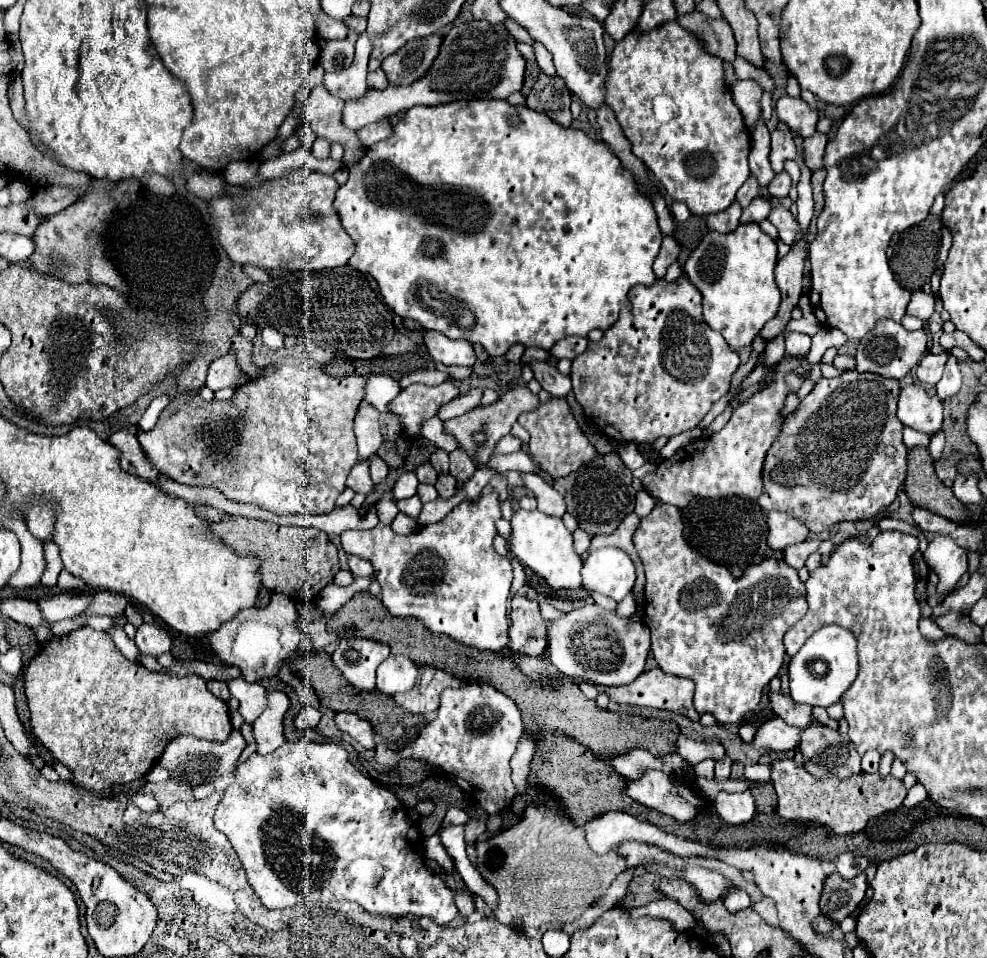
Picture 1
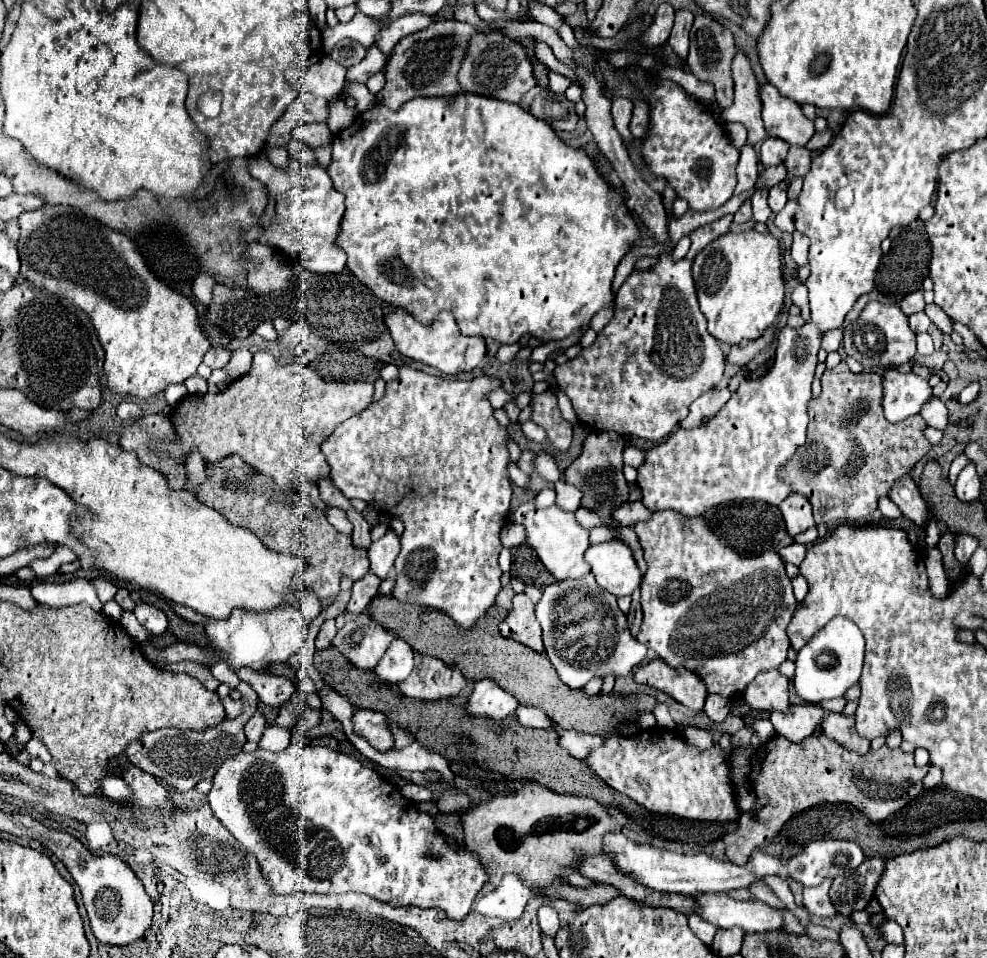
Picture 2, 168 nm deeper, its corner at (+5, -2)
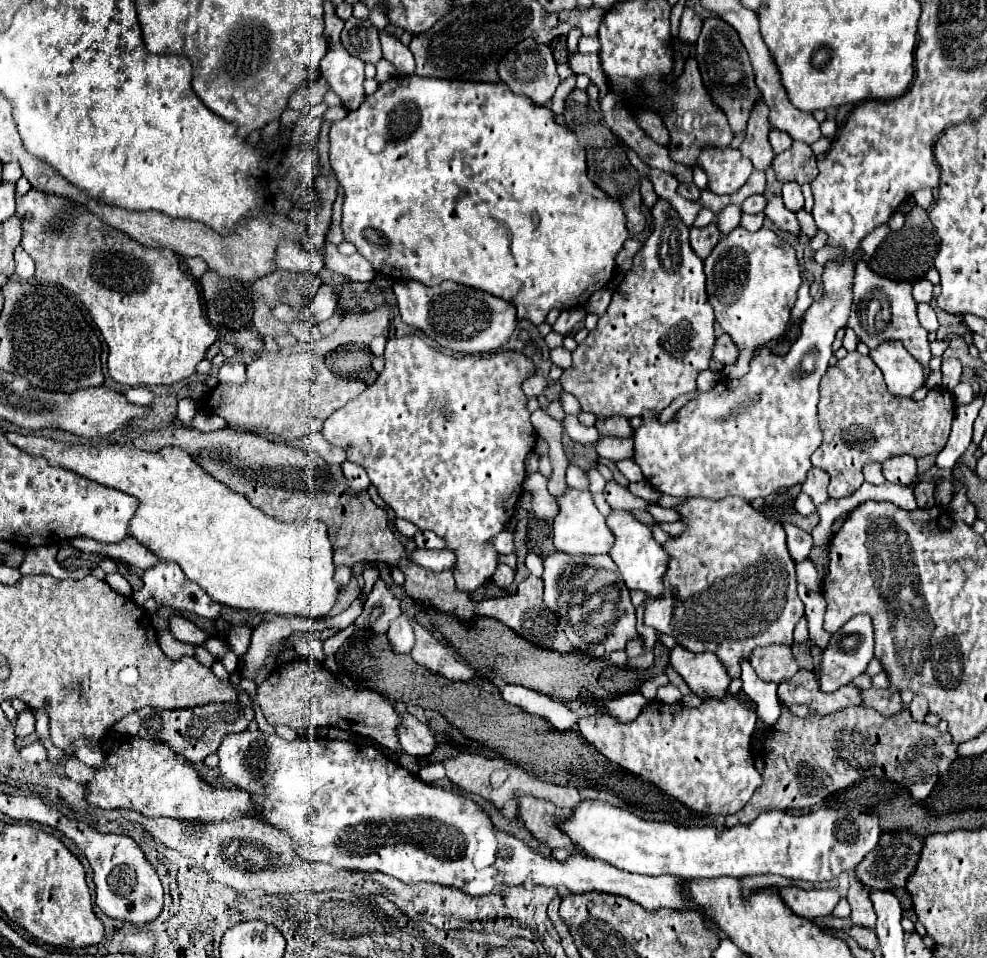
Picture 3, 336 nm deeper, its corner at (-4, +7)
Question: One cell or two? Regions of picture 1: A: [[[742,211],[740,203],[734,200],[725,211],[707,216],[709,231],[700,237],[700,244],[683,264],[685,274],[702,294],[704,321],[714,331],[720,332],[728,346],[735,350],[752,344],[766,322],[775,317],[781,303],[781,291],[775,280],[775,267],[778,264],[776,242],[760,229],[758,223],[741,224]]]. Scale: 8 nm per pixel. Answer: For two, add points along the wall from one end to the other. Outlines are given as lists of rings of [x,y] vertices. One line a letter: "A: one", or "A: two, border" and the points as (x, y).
A: two, border (741, 224), (725, 233), (709, 230)

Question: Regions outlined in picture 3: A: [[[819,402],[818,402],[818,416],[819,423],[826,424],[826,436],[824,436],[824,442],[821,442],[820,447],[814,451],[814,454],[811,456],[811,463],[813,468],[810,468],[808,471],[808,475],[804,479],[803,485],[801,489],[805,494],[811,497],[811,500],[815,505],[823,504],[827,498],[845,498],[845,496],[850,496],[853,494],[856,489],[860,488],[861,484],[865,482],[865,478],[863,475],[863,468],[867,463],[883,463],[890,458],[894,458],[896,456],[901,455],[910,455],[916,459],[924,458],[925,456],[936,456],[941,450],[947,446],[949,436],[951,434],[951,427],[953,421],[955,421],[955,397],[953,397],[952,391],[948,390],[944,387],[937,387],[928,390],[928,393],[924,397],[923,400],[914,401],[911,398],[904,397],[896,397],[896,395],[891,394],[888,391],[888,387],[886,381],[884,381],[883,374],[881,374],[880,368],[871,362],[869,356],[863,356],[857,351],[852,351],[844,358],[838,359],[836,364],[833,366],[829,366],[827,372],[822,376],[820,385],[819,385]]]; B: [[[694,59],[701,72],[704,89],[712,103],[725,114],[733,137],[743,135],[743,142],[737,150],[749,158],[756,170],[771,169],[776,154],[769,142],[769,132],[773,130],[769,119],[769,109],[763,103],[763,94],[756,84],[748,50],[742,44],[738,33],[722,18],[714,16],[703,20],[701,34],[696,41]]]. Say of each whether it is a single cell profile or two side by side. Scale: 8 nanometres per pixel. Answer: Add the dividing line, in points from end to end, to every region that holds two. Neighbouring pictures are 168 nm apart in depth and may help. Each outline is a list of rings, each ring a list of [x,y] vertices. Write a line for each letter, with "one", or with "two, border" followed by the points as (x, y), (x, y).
A: two, border (813, 467), (821, 467), (828, 474), (827, 494), (829, 496)
B: two, border (762, 101), (751, 112), (744, 135)

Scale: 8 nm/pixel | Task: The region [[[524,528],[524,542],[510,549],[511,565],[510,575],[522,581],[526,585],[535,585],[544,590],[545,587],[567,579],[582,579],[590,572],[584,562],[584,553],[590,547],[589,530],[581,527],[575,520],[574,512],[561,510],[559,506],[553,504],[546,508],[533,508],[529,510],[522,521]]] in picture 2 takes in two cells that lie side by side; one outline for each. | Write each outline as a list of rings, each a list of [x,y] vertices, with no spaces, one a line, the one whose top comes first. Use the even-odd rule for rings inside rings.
[[[556,504],[546,508],[533,508],[526,513],[522,524],[524,543],[532,549],[536,558],[540,559],[540,563],[556,582],[582,579],[590,572],[584,562],[584,553],[590,547],[589,530],[577,524],[574,512],[561,510]]]
[[[524,542],[510,549],[511,565],[510,575],[522,581],[526,585],[535,585],[539,589],[544,590],[545,587],[556,582],[540,563],[540,559],[536,558],[536,554]]]

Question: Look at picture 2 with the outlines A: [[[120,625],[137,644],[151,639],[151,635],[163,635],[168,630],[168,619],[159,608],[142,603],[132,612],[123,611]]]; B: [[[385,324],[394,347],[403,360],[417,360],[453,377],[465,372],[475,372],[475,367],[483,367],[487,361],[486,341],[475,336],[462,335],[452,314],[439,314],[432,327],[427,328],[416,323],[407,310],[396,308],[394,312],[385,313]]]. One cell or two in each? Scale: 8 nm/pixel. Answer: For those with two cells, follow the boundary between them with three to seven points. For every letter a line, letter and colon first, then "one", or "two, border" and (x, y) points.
A: two, border (132, 612), (136, 620), (150, 635)
B: one

